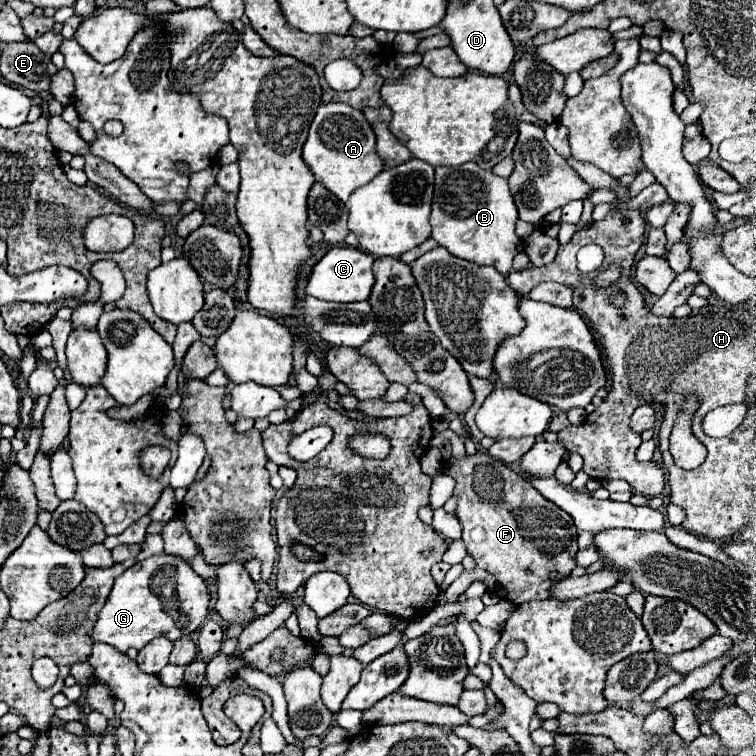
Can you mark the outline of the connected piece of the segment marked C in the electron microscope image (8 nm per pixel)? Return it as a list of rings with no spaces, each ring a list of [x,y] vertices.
[[[334,246],[320,258],[320,262],[314,264],[314,268],[308,276],[308,282],[306,282],[306,294],[320,298],[320,300],[332,300],[332,302],[366,300],[366,296],[370,296],[370,288],[374,284],[372,262],[374,262],[374,256],[370,256],[358,248]]]

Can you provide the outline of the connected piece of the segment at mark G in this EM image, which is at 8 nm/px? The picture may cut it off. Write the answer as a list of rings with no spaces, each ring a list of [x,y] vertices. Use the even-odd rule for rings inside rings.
[[[166,554],[152,556],[142,564],[130,566],[124,576],[114,580],[114,588],[92,630],[92,640],[112,644],[120,652],[128,648],[140,650],[156,636],[174,642],[182,636],[192,636],[202,626],[208,616],[208,602],[210,594],[204,578],[186,560]]]

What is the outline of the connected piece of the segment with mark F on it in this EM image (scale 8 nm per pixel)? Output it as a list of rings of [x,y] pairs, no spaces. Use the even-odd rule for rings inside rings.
[[[476,452],[474,456],[464,456],[460,460],[448,460],[444,464],[444,474],[450,474],[456,480],[454,494],[460,498],[456,516],[462,524],[462,540],[468,548],[468,554],[474,556],[476,560],[476,570],[464,572],[458,580],[454,580],[444,590],[444,598],[452,602],[474,580],[482,580],[490,592],[498,594],[504,600],[510,600],[516,606],[530,602],[530,600],[548,599],[548,590],[554,584],[548,578],[548,574],[556,570],[562,576],[568,576],[572,568],[576,566],[578,528],[574,528],[574,522],[570,520],[570,516],[556,504],[548,502],[526,478],[518,476],[508,464],[494,460],[486,452]]]

